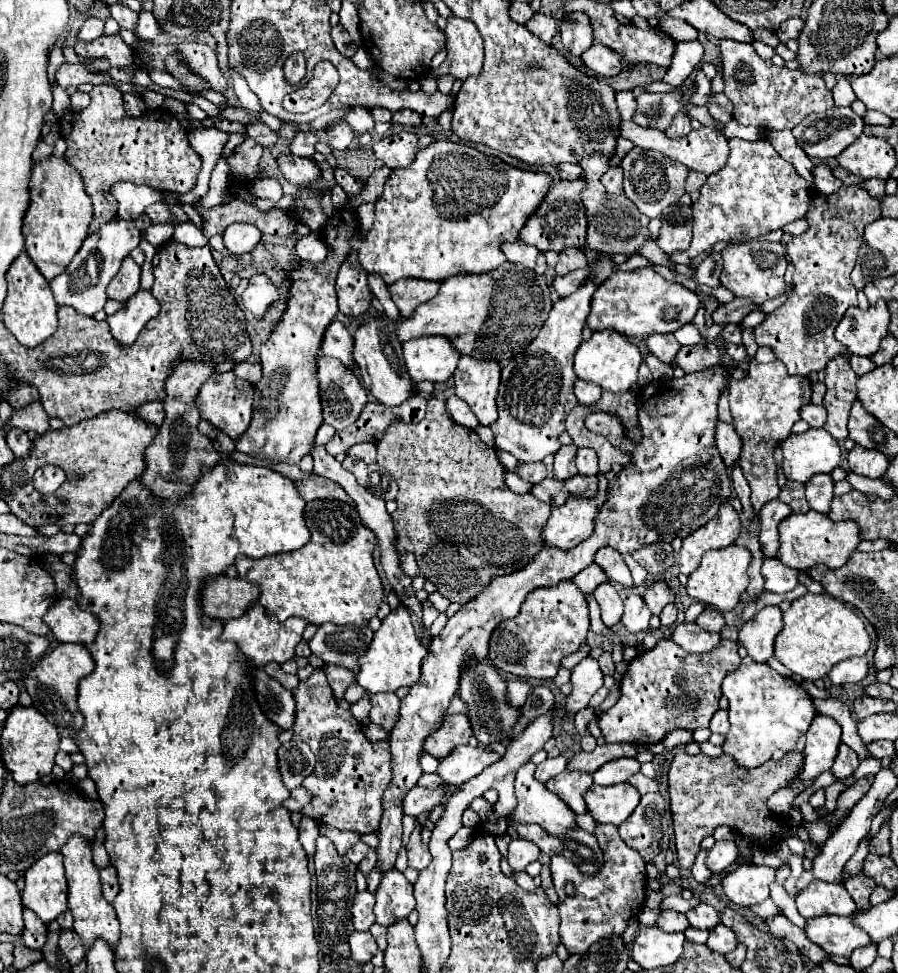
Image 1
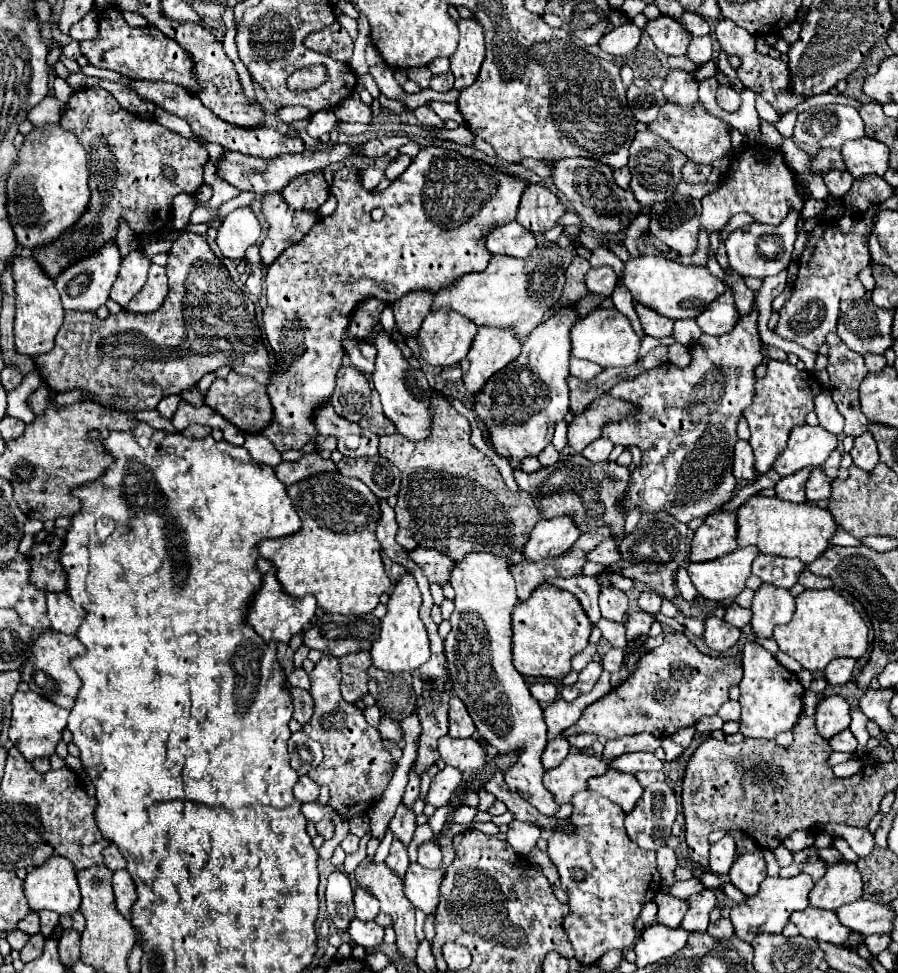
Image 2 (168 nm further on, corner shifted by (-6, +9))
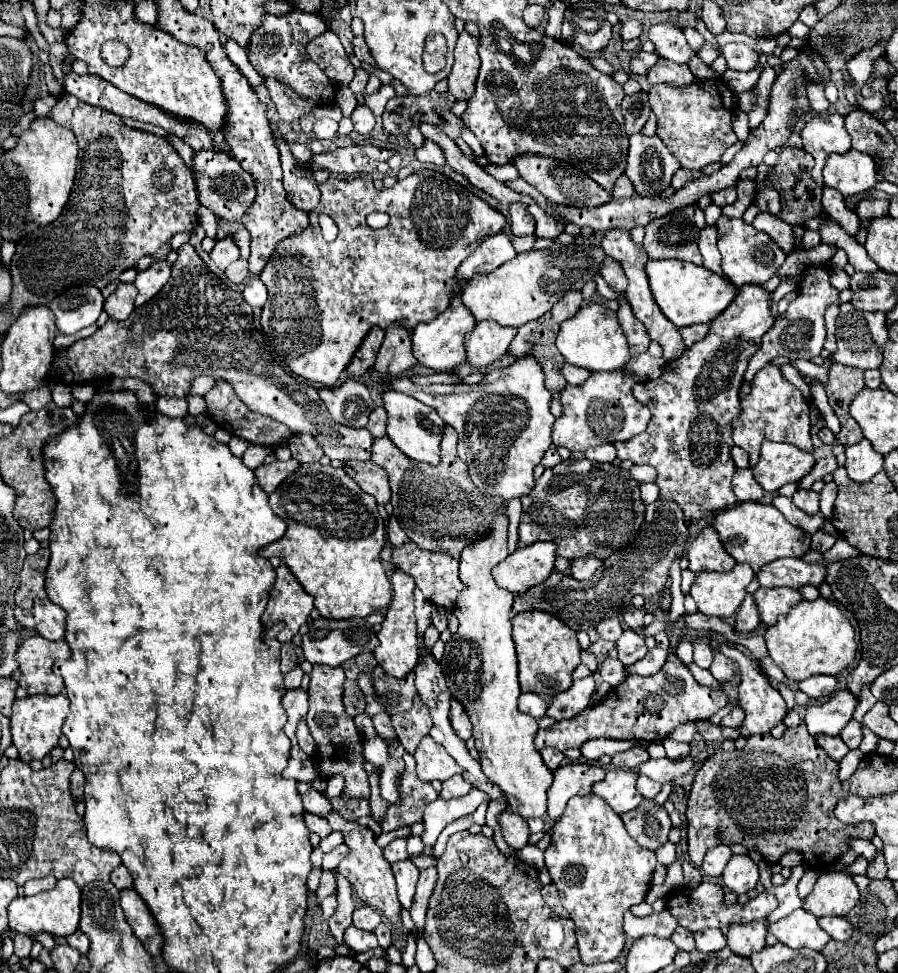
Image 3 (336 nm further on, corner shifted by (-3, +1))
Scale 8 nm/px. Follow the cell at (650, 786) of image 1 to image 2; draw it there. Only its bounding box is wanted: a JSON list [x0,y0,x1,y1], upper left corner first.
[636,772,666,788]

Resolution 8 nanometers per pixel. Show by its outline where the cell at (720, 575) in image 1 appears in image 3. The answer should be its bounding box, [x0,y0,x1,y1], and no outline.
[689,562,755,618]

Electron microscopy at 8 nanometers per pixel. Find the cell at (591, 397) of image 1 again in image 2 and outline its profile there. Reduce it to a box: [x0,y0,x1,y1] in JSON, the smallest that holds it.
[570,358,602,380]

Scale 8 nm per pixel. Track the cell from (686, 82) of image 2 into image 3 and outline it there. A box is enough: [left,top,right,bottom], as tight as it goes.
[647,60,695,88]

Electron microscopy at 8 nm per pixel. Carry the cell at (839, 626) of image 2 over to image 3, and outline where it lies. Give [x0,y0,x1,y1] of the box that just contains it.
[763,598,857,682]

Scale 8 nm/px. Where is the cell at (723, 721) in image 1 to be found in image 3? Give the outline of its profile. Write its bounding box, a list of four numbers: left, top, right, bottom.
[721,706,745,728]

